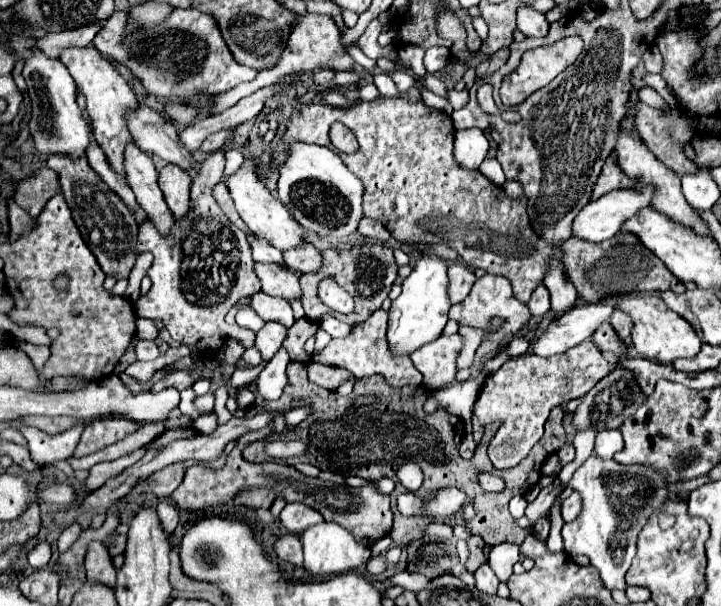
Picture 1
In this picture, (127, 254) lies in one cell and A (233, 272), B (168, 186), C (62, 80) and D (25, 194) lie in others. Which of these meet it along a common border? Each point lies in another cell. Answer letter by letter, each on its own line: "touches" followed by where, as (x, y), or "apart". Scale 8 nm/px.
A: touches (137, 241)
B: apart
C: touches (67, 156)
D: touches (57, 175)

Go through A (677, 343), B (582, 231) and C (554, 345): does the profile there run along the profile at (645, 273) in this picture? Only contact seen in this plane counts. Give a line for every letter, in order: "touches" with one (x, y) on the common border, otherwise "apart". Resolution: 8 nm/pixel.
A: touches (638, 292)
B: touches (595, 242)
C: touches (589, 302)

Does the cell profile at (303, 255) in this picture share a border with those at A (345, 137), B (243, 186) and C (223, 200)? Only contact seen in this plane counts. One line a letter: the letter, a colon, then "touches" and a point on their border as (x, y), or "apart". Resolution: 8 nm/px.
A: apart
B: touches (296, 248)
C: apart

